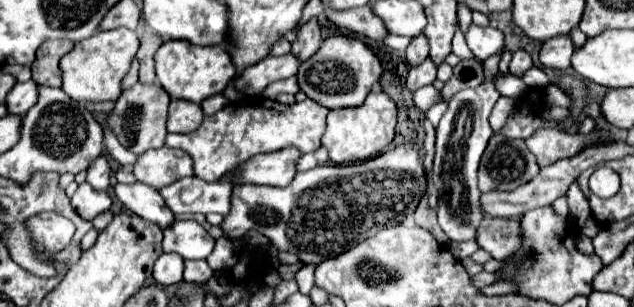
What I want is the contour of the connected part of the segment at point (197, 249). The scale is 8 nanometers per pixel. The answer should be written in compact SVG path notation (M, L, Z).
M176 221L164 231L164 253L178 253L182 259L206 259L214 249L214 239L196 221Z

